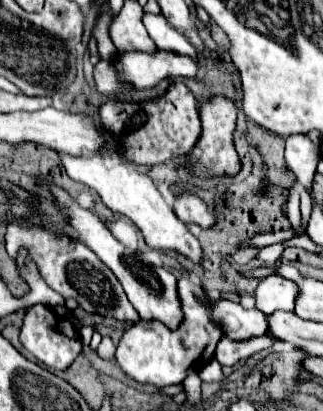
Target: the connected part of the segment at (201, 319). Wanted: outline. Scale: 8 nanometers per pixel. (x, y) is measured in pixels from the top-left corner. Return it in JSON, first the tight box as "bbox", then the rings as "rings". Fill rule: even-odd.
{"bbox":[117,275,221,387],"rings":[[[187,275],[179,277],[179,299],[185,313],[185,319],[179,329],[171,331],[159,321],[139,321],[123,333],[117,345],[117,363],[129,379],[153,387],[179,384],[187,375],[197,373],[201,365],[207,365],[213,359],[221,329],[209,317],[201,285],[193,283]]]}

